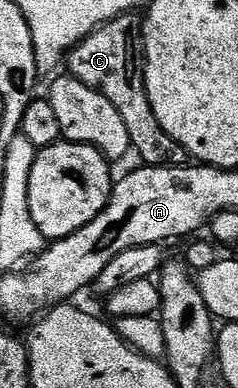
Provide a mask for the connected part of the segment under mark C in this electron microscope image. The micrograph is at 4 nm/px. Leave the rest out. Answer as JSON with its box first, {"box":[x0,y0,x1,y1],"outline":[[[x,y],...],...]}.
{"box":[66,16,190,165],"outline":[[[139,16],[115,17],[110,23],[93,31],[68,52],[66,69],[71,76],[86,83],[86,87],[110,99],[114,111],[122,115],[122,123],[126,123],[126,131],[130,131],[130,143],[134,153],[141,157],[144,165],[189,164],[190,158],[186,147],[170,139],[170,135],[166,135],[166,131],[158,123],[158,115],[154,115],[154,107],[150,107],[144,82],[144,39]]]}

